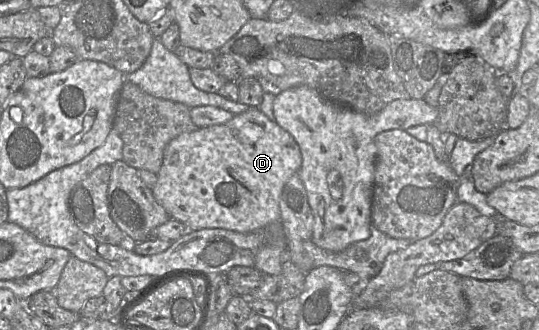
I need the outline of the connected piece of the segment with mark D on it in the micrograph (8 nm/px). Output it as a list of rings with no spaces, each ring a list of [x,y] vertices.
[[[249,108],[220,125],[197,128],[174,138],[166,146],[163,163],[152,188],[155,200],[169,216],[189,229],[223,228],[251,233],[280,224],[279,200],[287,180],[298,173],[302,155],[295,139],[259,108]]]

